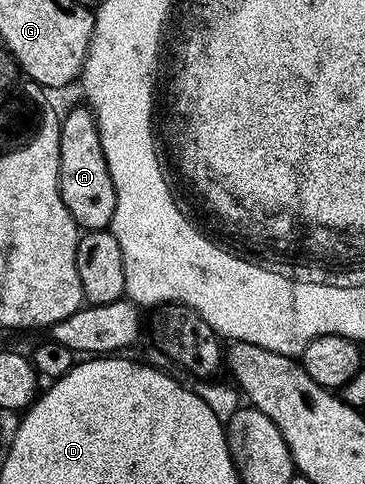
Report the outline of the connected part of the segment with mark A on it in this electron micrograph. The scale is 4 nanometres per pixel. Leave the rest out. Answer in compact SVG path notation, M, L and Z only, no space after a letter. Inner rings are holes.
M86 105L74 107L67 116L61 118L61 121L58 170L60 197L68 213L72 213L75 223L83 232L105 231L114 222L116 189L108 173L108 161L104 161L98 122L94 120L93 111Z

